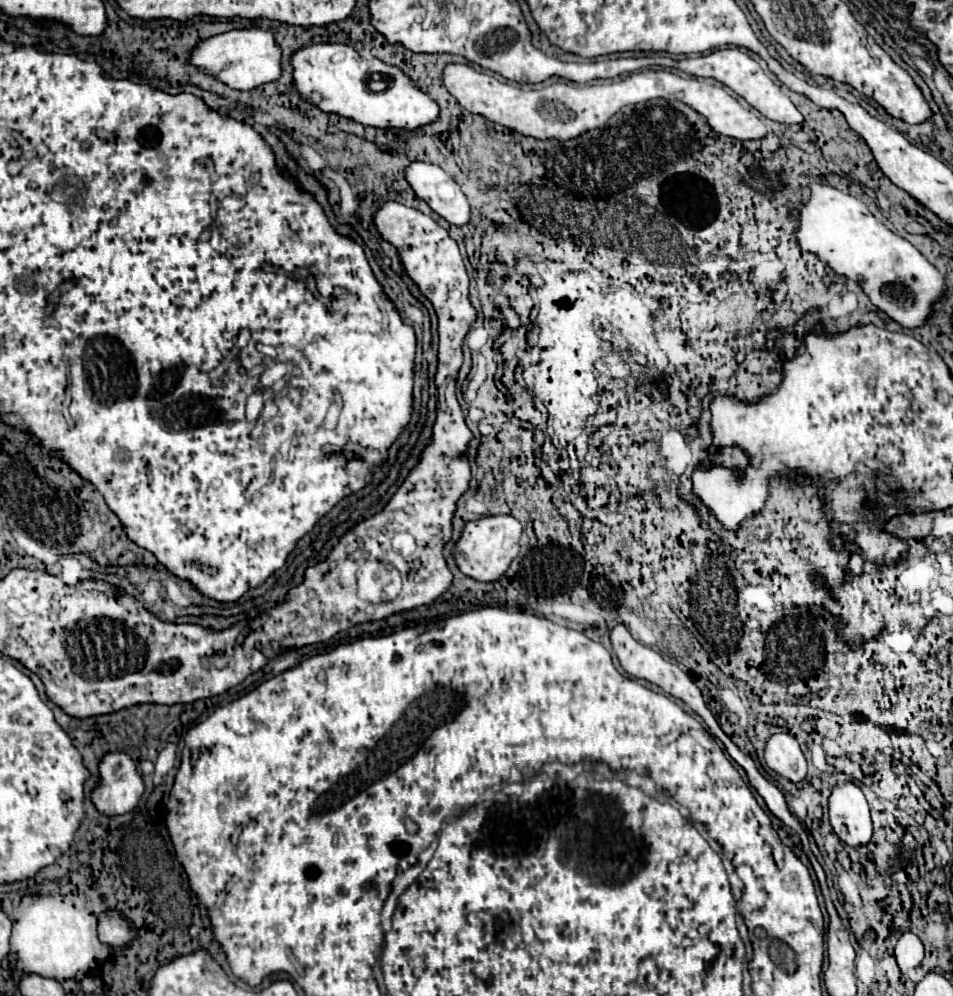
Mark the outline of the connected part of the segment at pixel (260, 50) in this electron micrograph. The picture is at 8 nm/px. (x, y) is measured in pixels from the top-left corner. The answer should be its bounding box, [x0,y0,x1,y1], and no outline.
[190,27,280,91]

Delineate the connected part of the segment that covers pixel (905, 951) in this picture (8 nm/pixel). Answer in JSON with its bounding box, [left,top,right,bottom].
[894,931,924,973]

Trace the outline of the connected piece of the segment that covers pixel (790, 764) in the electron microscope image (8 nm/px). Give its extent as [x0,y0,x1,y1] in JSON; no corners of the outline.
[764,733,806,783]

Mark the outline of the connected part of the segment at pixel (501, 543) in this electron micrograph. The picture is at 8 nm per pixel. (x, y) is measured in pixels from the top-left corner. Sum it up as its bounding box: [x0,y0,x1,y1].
[452,515,522,581]

